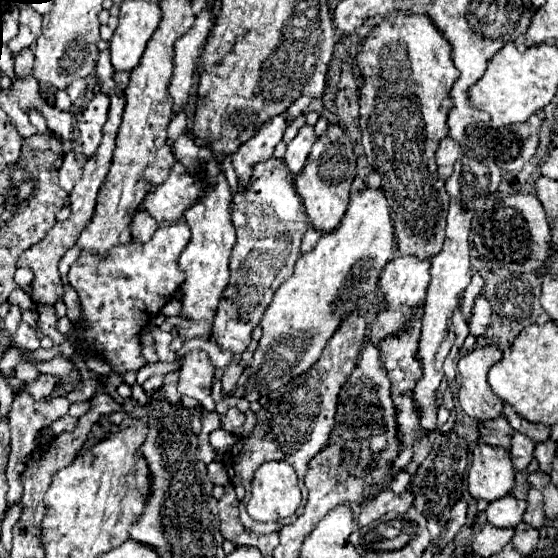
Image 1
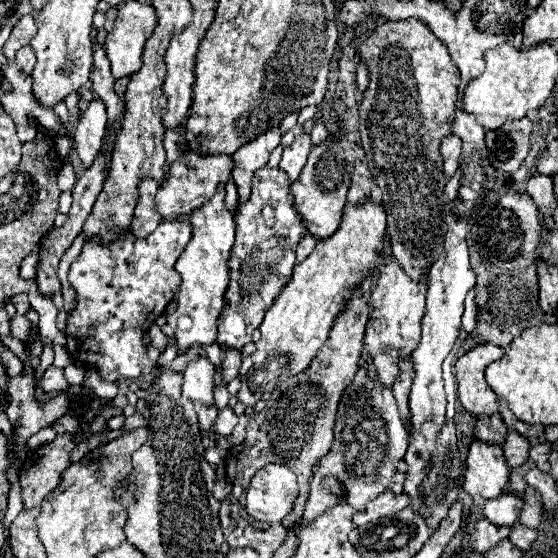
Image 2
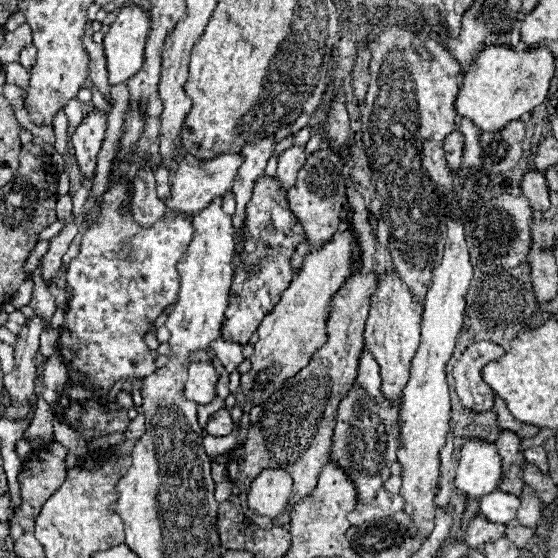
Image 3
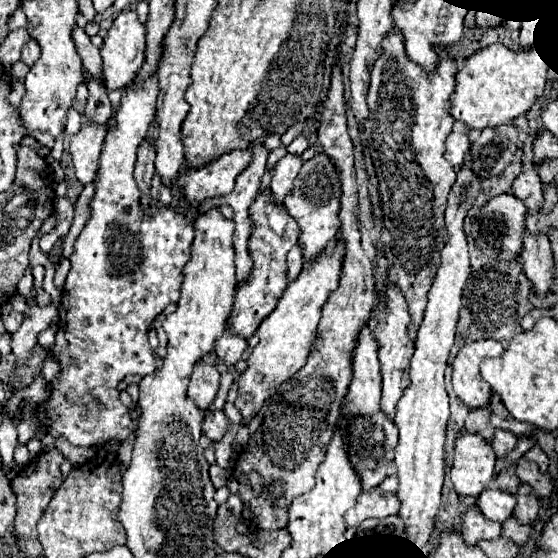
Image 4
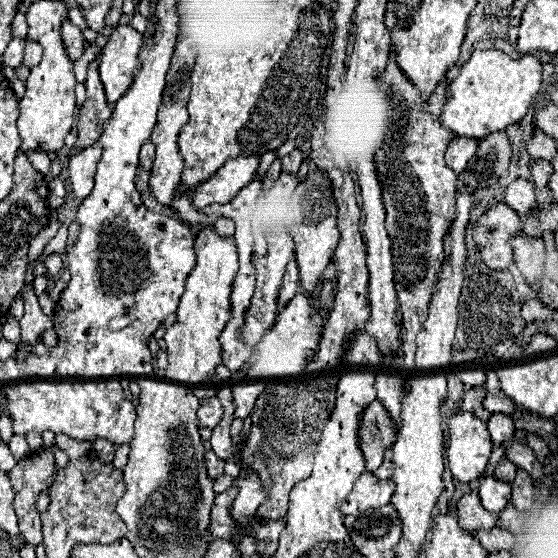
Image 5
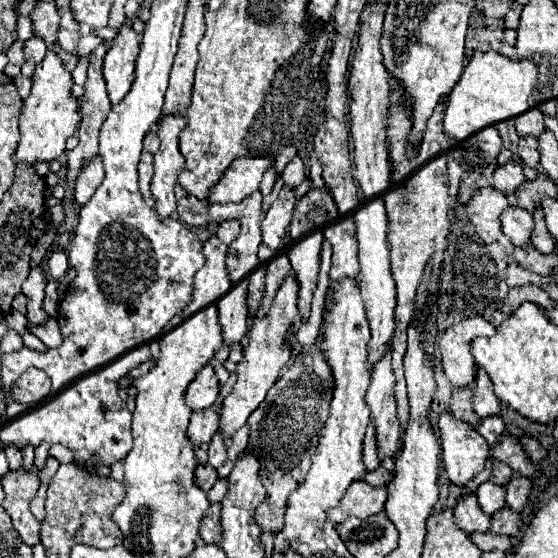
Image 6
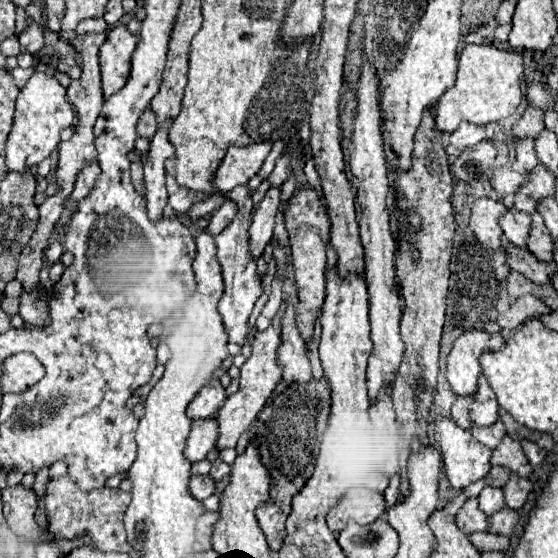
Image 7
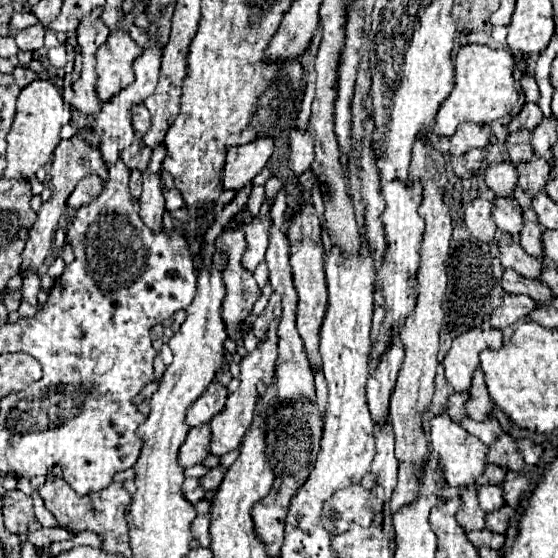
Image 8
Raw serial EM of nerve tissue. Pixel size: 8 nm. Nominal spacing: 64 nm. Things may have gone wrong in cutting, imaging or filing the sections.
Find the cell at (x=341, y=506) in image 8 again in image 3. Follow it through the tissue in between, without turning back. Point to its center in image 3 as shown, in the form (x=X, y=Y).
(x=385, y=504)

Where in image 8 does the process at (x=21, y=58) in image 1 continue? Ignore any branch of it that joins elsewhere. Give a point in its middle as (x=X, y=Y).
(x=31, y=39)

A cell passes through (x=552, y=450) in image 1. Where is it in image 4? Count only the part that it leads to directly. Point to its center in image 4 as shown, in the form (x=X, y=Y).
(x=536, y=455)

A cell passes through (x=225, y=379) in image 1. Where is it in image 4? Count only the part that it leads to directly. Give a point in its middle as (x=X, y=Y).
(x=229, y=350)

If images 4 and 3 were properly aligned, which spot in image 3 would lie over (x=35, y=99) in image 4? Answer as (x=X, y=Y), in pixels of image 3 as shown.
(x=35, y=99)

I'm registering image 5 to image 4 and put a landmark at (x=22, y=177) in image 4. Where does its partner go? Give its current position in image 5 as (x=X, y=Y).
(x=22, y=186)

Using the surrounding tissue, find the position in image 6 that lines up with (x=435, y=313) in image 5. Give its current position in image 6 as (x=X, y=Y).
(x=428, y=284)

